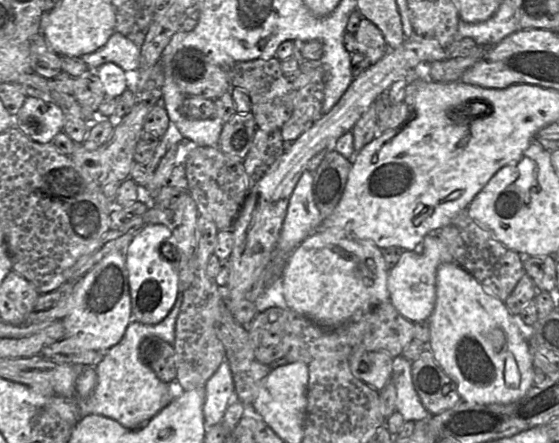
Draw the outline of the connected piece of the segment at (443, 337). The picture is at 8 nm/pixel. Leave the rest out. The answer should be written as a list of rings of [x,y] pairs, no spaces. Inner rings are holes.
[[[455,262],[437,269],[436,304],[428,319],[431,336],[428,348],[436,362],[456,384],[462,401],[479,405],[508,404],[521,399],[533,384],[533,360],[529,342],[505,303],[488,292],[467,270]]]

